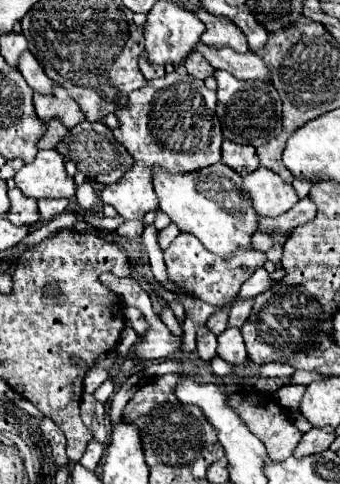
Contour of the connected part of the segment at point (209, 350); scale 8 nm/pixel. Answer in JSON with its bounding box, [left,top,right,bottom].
[198,325,216,363]

